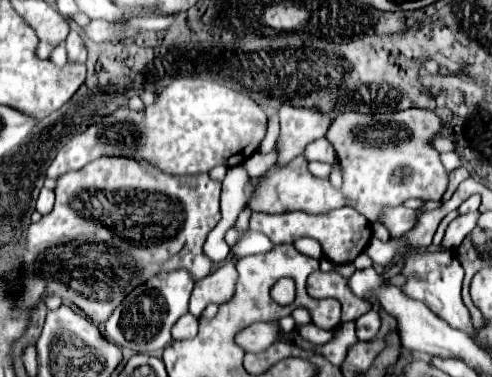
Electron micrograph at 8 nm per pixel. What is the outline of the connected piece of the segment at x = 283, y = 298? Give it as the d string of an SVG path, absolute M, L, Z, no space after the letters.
M281 279L270 293L279 305L289 305L295 299L295 285L291 279Z

